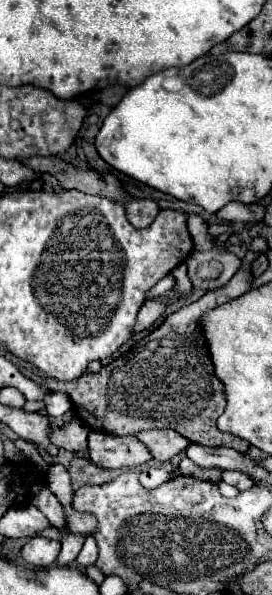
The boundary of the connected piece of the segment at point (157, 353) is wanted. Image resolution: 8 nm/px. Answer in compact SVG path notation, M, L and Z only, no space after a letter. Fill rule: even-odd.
M243 266L229 280L227 286L207 292L197 302L179 308L169 314L165 322L149 336L139 340L127 354L103 366L99 374L81 376L77 382L61 382L45 378L43 386L49 392L65 392L79 420L91 430L103 430L115 436L135 436L141 430L171 428L193 444L201 446L225 446L239 452L249 450L249 442L223 434L215 422L225 410L225 386L217 378L211 352L201 328L201 316L217 306L231 302L251 290L251 272ZM83 410L87 416L83 416Z

